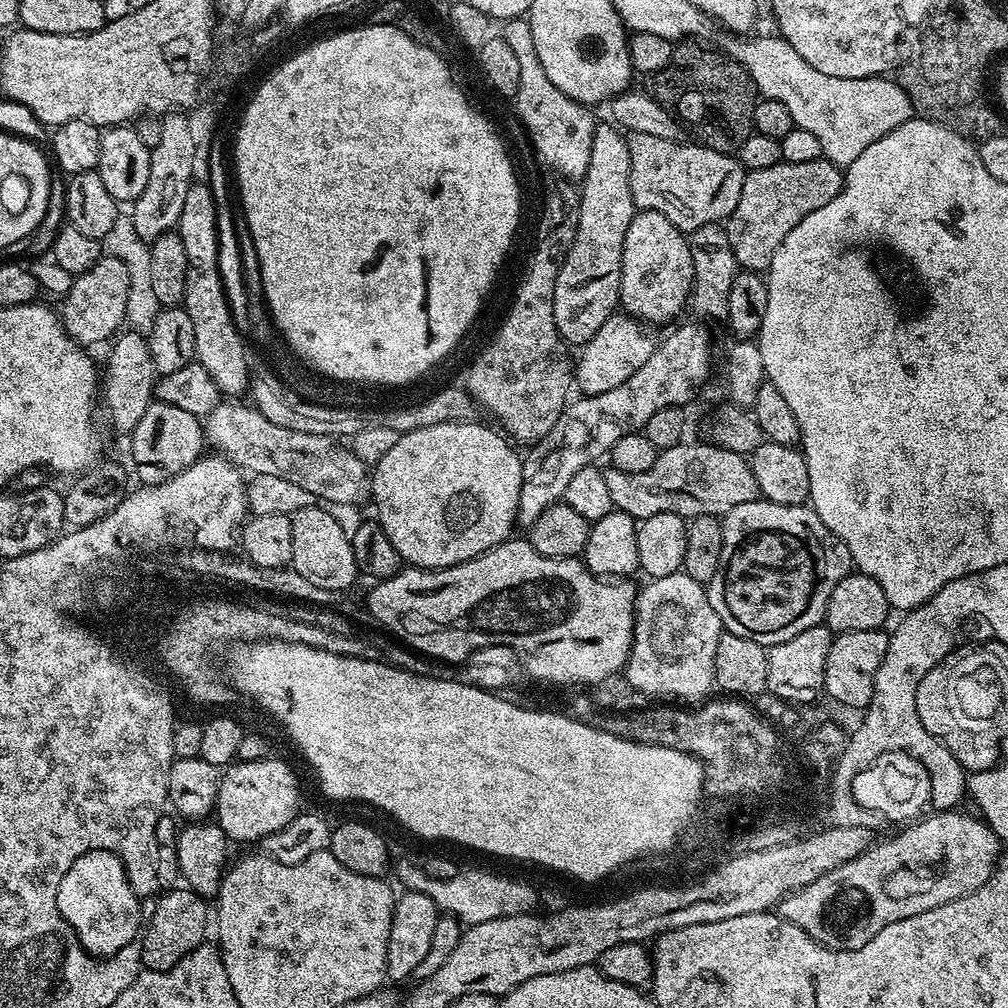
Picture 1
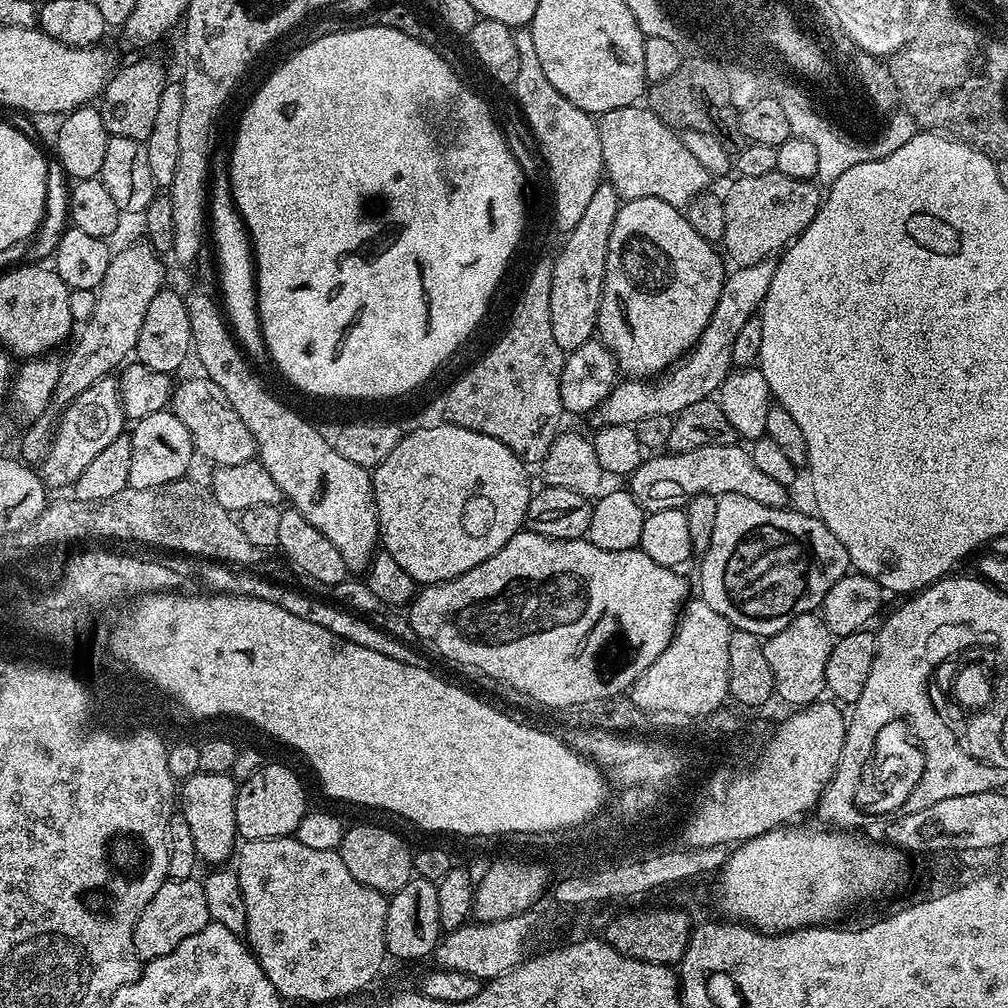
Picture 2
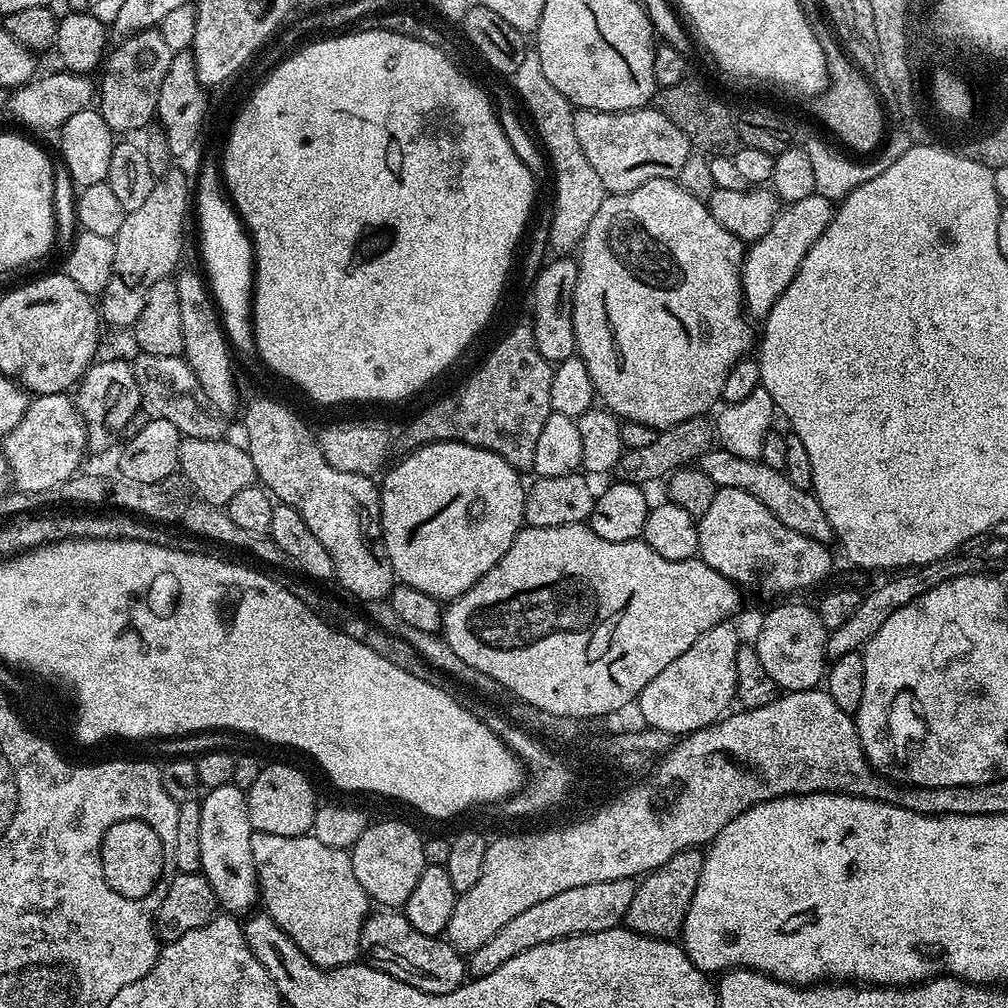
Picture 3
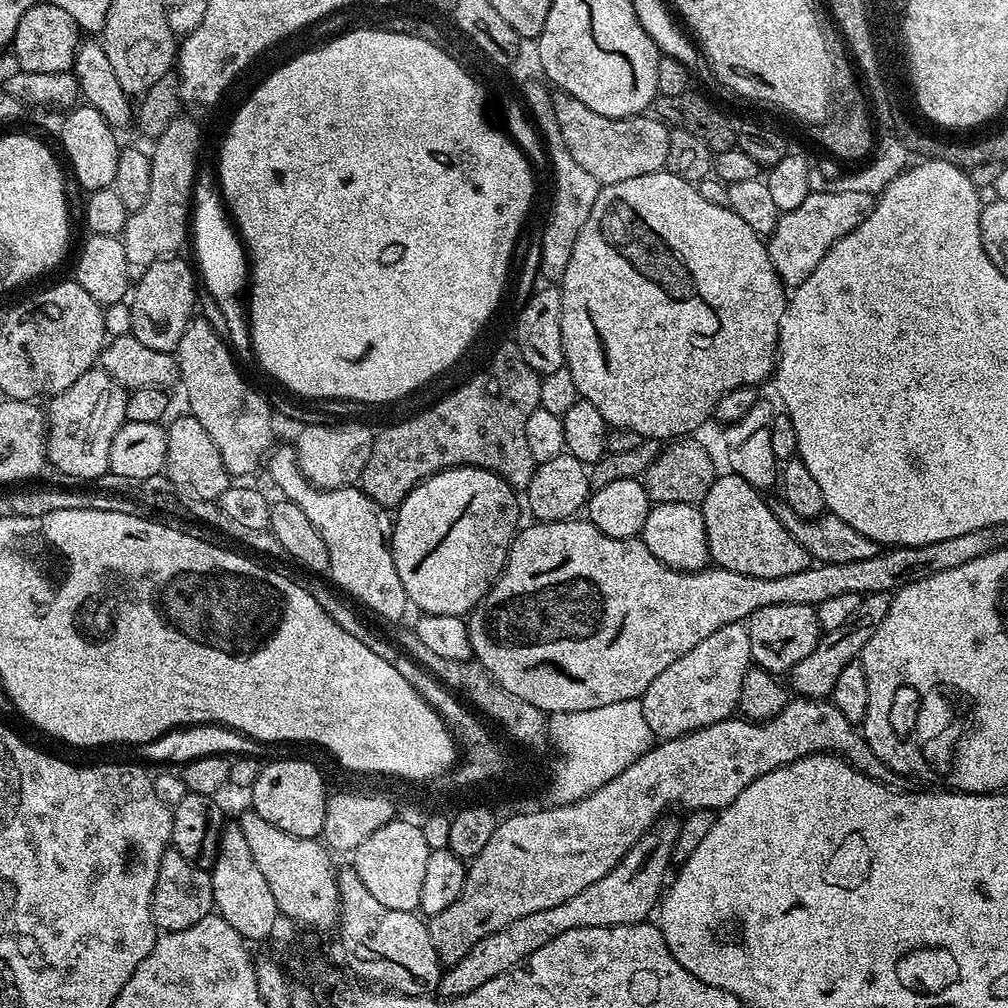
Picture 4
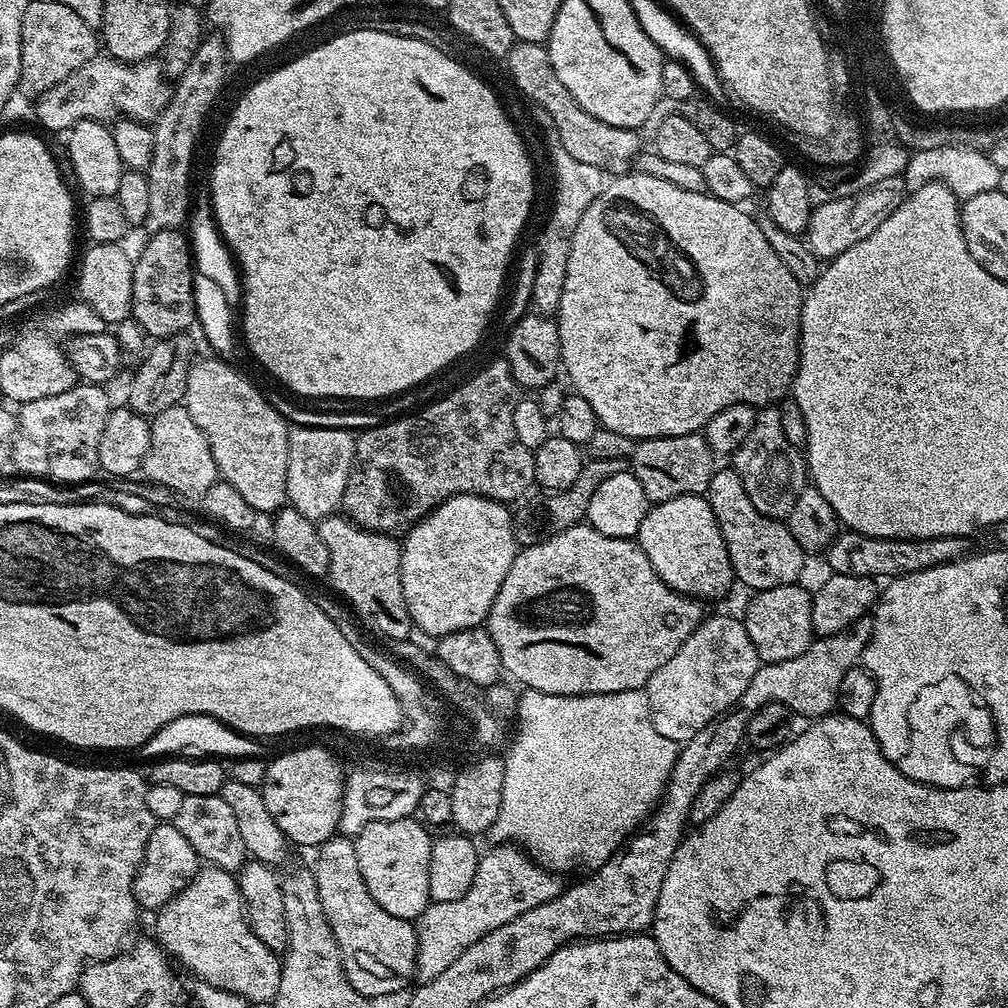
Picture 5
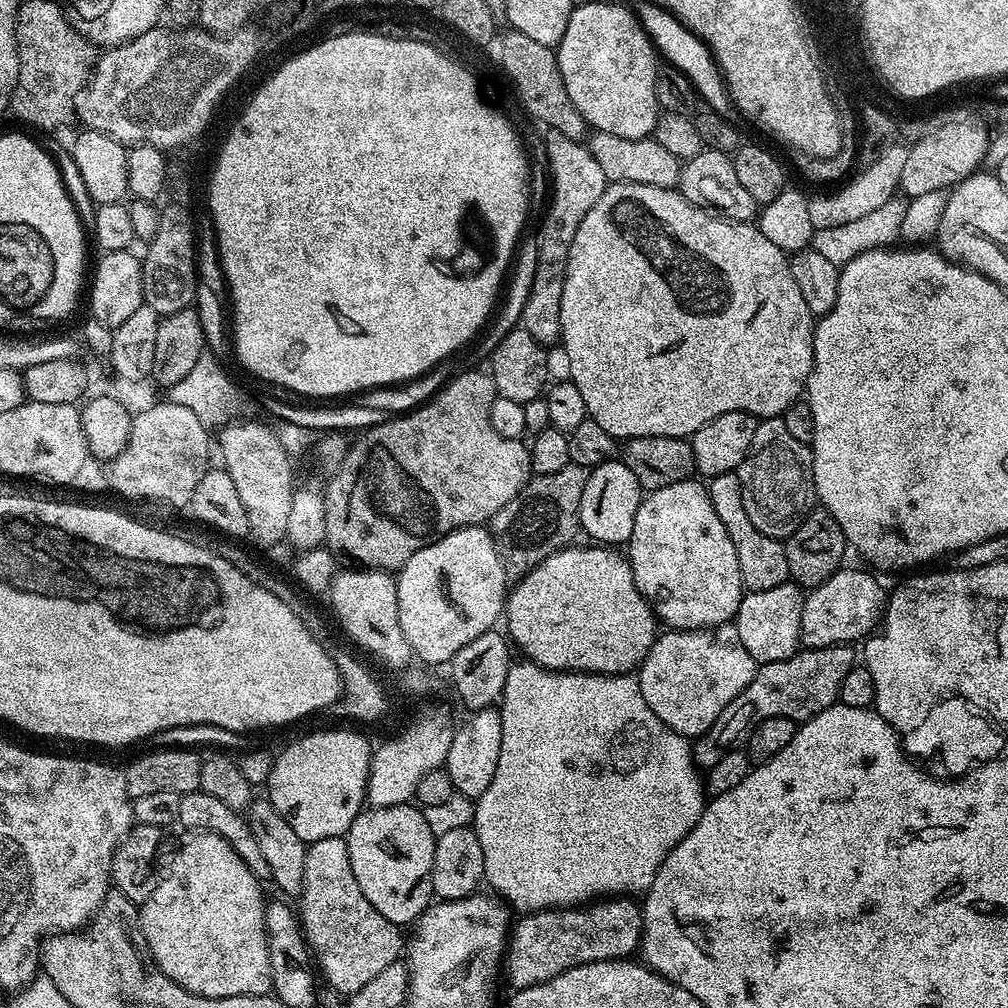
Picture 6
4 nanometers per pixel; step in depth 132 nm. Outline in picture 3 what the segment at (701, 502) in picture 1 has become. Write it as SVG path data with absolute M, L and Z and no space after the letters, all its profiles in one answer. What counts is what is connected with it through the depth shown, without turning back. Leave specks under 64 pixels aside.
M719 446L700 457L698 466L717 488L746 490L746 494L754 494L754 498L758 498L758 502L762 502L762 506L766 506L766 510L770 510L770 514L774 514L774 518L778 518L782 526L790 526L790 530L798 530L798 534L814 538L823 544L828 544L833 539L830 518L826 518L826 510L822 510L816 493L794 486L794 482L790 482L790 478L781 469L766 466L760 460L743 460L738 458L738 454L730 454Z

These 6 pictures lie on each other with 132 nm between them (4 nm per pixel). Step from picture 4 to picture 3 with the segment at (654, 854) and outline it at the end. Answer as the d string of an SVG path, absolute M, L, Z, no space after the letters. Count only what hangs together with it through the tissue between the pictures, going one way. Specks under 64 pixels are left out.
M607 880L574 886L574 890L562 890L562 894L554 894L554 898L546 898L530 906L530 910L522 910L522 914L510 918L510 922L506 922L506 926L502 926L502 930L490 938L490 942L485 942L483 946L478 946L478 950L470 953L466 960L467 975L475 978L494 974L502 962L510 962L510 958L542 942L619 928L624 924L626 910L630 910L630 898L634 898L635 893L636 884L632 880Z

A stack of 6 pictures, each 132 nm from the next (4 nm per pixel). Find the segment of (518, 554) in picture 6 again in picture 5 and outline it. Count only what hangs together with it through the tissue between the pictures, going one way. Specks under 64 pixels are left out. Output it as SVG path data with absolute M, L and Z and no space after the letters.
M588 460L582 474L578 474L578 482L574 482L574 486L561 492L540 490L537 491L537 496L529 495L519 505L521 508L512 512L512 532L516 536L517 545L537 544L545 540L547 536L553 536L581 523L588 515L590 498L594 498L594 490L598 490L603 480L625 471L625 468L626 464L623 460Z

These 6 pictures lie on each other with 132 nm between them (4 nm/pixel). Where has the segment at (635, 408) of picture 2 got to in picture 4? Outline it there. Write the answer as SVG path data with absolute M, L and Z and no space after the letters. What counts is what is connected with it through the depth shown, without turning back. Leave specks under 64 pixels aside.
M841 188L831 192L809 191L806 202L781 215L778 226L766 240L770 262L774 262L774 270L781 282L794 289L810 278L814 268L823 264L832 249L839 245L840 239L853 232L871 214L873 207L874 196L871 192Z

